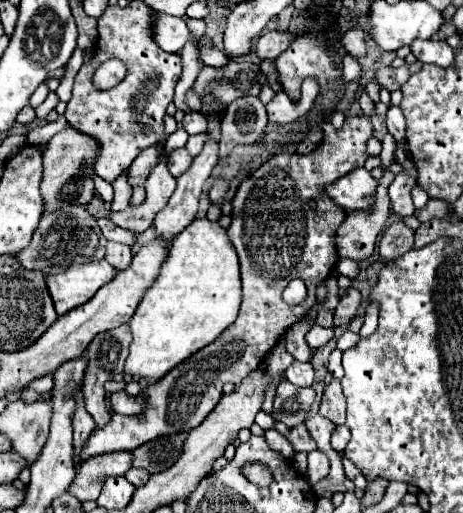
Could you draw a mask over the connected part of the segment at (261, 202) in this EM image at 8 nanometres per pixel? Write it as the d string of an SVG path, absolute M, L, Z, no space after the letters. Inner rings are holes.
M346 116L342 128L334 128L330 120L324 118L320 126L324 138L312 152L298 154L292 146L284 146L242 180L234 194L228 236L238 252L242 270L242 304L236 322L226 328L216 342L192 354L174 366L162 380L146 388L144 416L112 414L108 426L94 430L82 450L82 460L94 454L136 450L158 436L196 428L218 404L222 386L226 382L238 384L256 370L276 346L278 338L312 308L316 284L326 280L338 264L334 232L346 218L346 212L328 198L324 188L354 168L364 166L368 158L366 142L374 132L372 122L366 116ZM294 278L304 280L308 288L306 300L298 306L290 306L282 300L284 288Z

